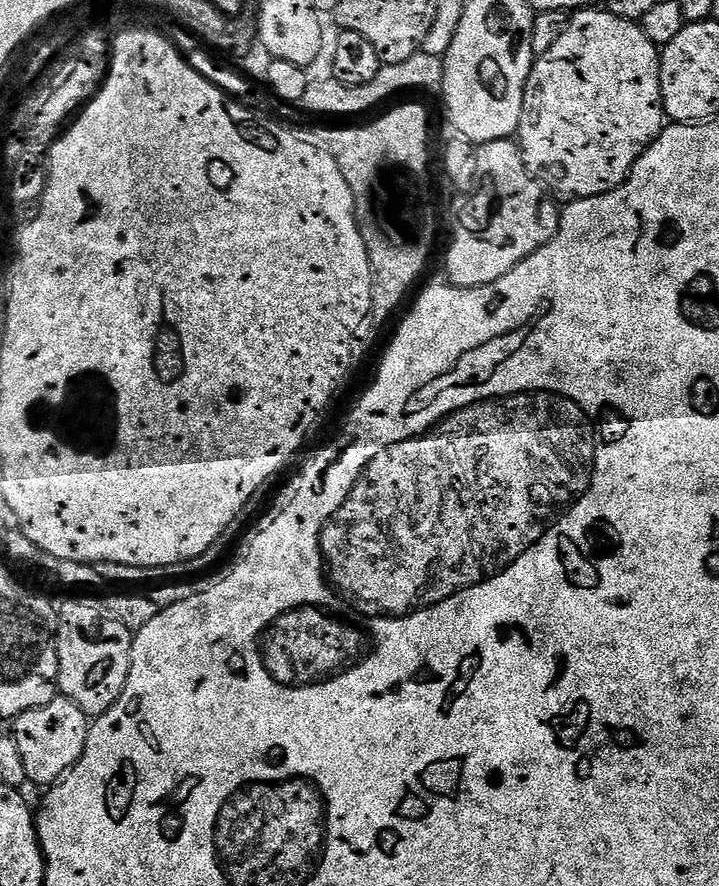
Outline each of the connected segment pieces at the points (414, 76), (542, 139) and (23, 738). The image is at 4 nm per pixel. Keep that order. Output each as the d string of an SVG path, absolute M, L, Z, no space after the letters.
M424 51L415 52L406 62L384 64L378 78L374 82L366 82L362 86L350 86L338 82L334 78L328 80L309 79L306 94L302 94L300 104L308 112L317 112L320 116L352 116L355 112L364 112L375 104L391 98L395 92L404 92L407 88L436 88L444 82L444 61L441 57L431 56Z
M603 7L571 13L558 42L535 61L531 79L540 87L540 109L536 112L536 132L525 131L518 140L524 164L549 189L557 188L567 198L594 198L623 184L638 158L666 127L657 45L646 38L637 21L616 16Z
M60 694L46 706L26 710L11 721L10 734L18 742L22 763L26 766L28 784L51 786L63 781L73 766L82 758L88 741L90 717L67 696Z

